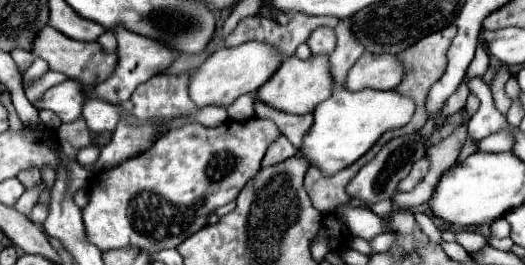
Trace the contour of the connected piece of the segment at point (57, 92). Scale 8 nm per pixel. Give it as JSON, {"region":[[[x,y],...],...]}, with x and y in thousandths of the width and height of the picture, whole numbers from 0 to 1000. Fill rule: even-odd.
{"region":[[[122,306],[107,328],[95,328],[72,381],[65,381],[61,396],[80,419],[80,411],[95,411],[107,434],[114,434],[114,449],[122,464],[145,457],[152,442],[156,396],[164,381],[164,351],[156,336],[156,321],[149,306]]]}

